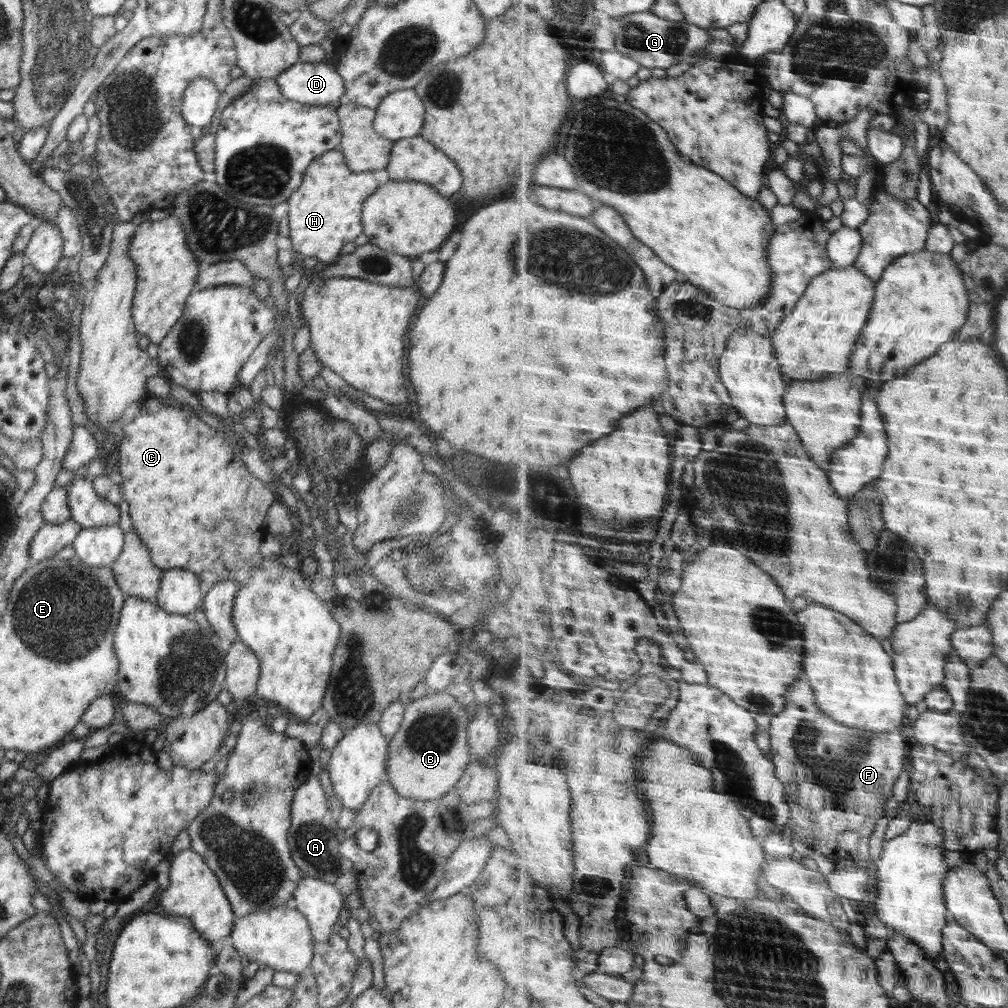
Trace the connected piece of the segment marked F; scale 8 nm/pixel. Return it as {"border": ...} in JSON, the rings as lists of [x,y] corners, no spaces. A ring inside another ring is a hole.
{"border":[[[803,675],[794,684],[790,684],[788,692],[786,692],[786,708],[783,712],[771,717],[771,727],[769,733],[771,735],[771,744],[775,765],[777,768],[777,777],[784,782],[787,787],[787,802],[790,803],[792,814],[789,822],[791,833],[793,833],[798,840],[809,846],[815,851],[821,852],[827,857],[833,858],[836,863],[843,863],[844,860],[870,860],[870,838],[872,834],[876,832],[876,826],[878,826],[878,820],[882,820],[886,816],[886,802],[894,796],[894,786],[898,782],[898,778],[902,776],[902,772],[906,766],[909,766],[908,751],[912,745],[912,741],[904,737],[904,734],[900,730],[894,730],[894,732],[888,732],[888,734],[876,734],[876,732],[862,732],[862,730],[856,730],[856,728],[850,728],[850,726],[844,726],[844,724],[838,724],[834,718],[826,716],[822,707],[819,706],[819,700],[816,700],[816,690],[812,688],[810,680]]]}

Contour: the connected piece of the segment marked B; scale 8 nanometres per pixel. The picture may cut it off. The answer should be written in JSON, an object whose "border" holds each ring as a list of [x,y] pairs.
{"border":[[[430,694],[405,705],[403,721],[396,734],[387,741],[386,781],[404,798],[421,801],[440,799],[454,789],[466,767],[474,761],[467,741],[467,726],[471,718],[468,706],[460,705],[450,694]]]}

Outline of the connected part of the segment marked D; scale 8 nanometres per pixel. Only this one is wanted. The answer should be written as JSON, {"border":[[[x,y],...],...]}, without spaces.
{"border":[[[298,60],[274,80],[280,87],[280,93],[295,102],[324,106],[345,100],[344,81],[331,64]]]}

